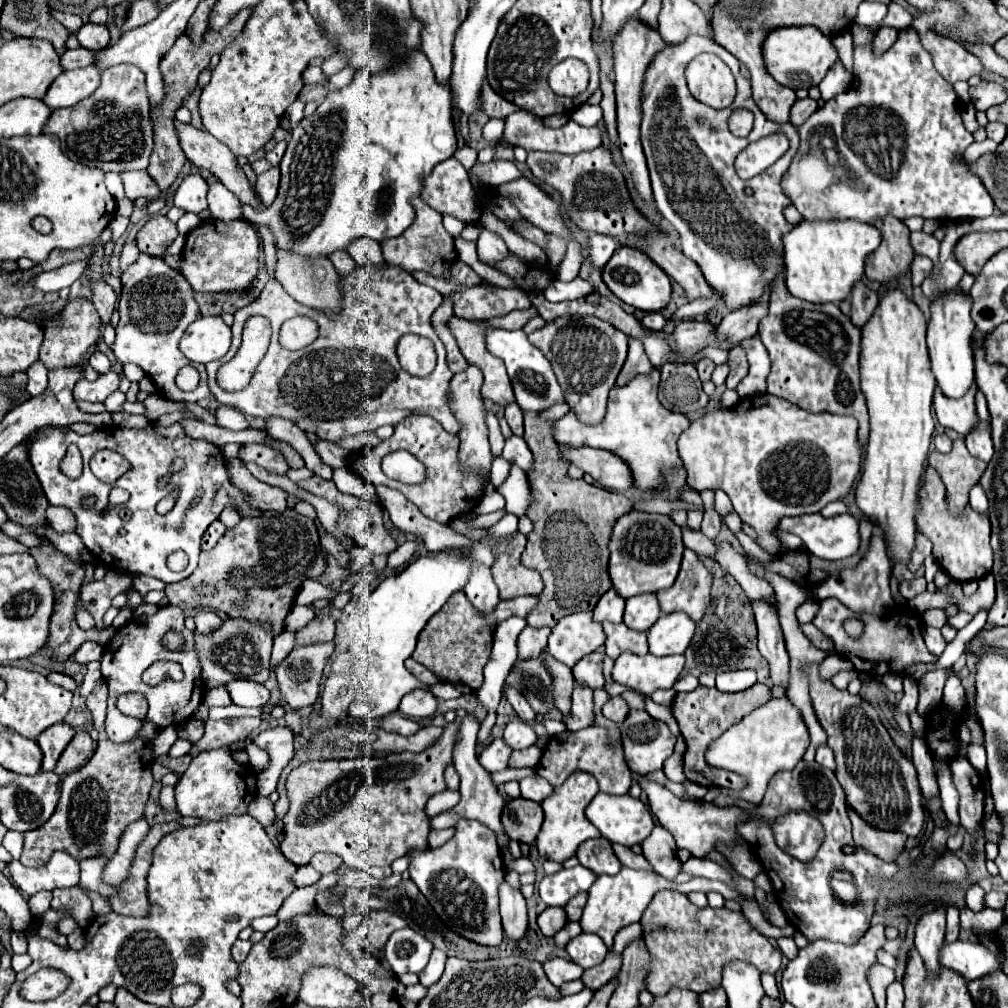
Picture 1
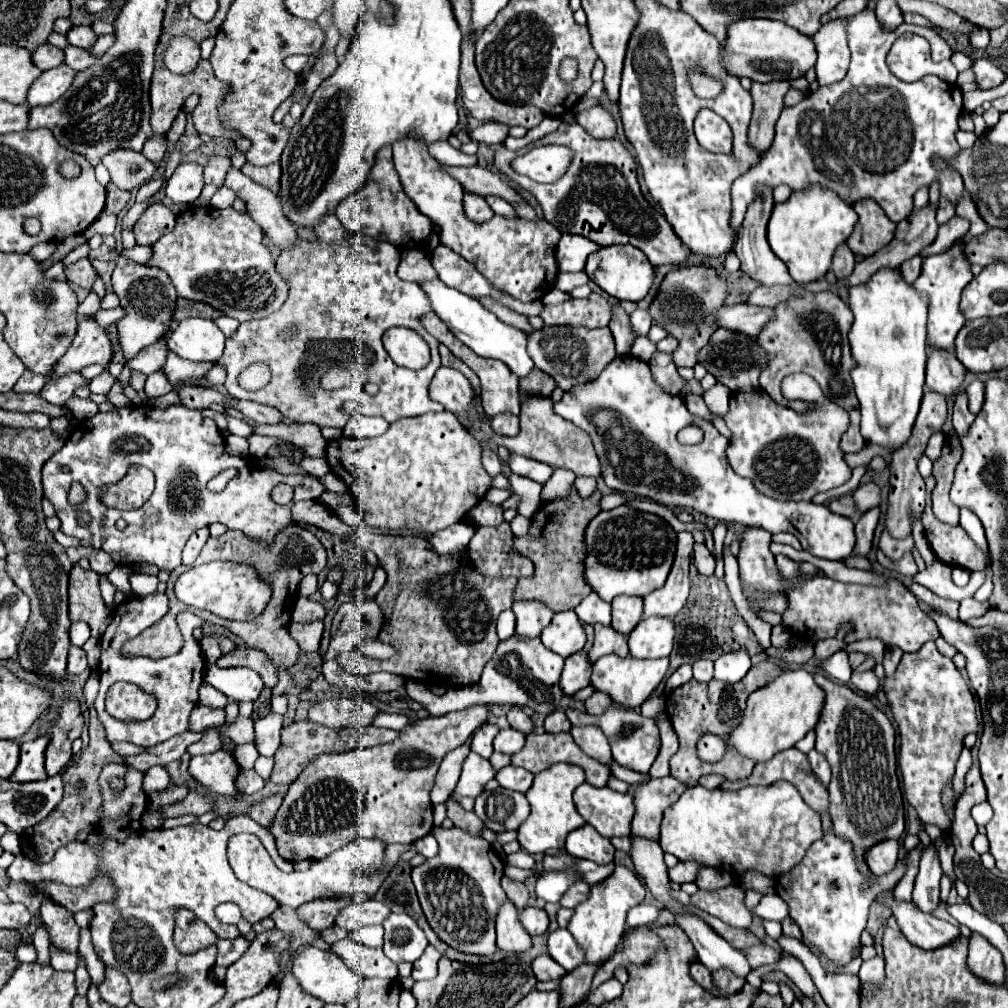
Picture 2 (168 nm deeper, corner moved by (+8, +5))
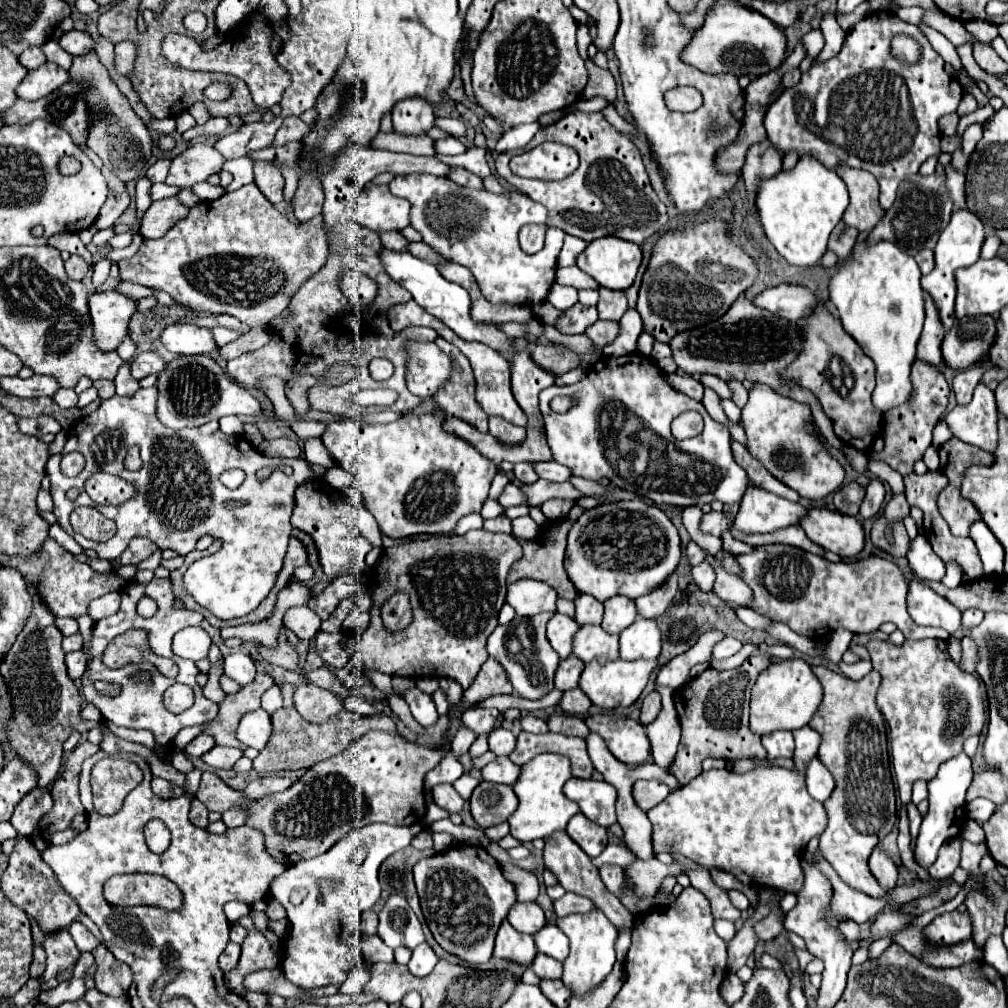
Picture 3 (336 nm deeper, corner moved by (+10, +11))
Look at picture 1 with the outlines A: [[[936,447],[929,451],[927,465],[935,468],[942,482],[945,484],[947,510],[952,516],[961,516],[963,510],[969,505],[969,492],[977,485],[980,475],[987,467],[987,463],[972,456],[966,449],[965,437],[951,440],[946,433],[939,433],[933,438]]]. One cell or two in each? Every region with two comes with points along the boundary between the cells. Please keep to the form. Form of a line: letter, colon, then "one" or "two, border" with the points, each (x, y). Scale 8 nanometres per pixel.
A: two, border (953, 441), (949, 451), (943, 452), (935, 449)

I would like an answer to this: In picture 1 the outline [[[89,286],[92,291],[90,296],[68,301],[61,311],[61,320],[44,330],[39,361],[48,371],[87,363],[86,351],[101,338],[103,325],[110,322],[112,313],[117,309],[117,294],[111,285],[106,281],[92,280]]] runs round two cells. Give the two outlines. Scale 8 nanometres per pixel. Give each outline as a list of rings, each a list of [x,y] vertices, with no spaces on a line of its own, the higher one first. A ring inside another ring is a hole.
[[[92,280],[89,286],[92,293],[88,299],[92,301],[103,325],[106,325],[110,322],[112,313],[117,309],[117,294],[106,281]]]
[[[88,297],[68,301],[61,311],[61,320],[45,328],[44,339],[40,347],[39,361],[48,371],[61,367],[77,367],[87,363],[86,351],[101,338],[103,323]]]

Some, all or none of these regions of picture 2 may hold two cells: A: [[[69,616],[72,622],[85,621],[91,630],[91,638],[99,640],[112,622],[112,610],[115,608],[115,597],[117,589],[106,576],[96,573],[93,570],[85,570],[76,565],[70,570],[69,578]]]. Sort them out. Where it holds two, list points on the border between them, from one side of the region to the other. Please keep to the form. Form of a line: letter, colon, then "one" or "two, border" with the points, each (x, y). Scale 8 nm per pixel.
A: two, border (102, 577), (100, 579), (100, 594), (104, 604), (111, 611)

